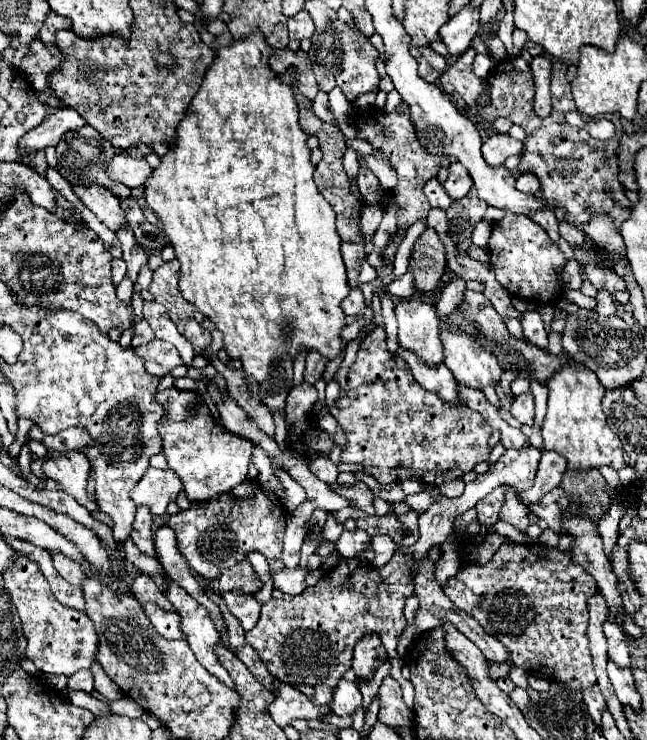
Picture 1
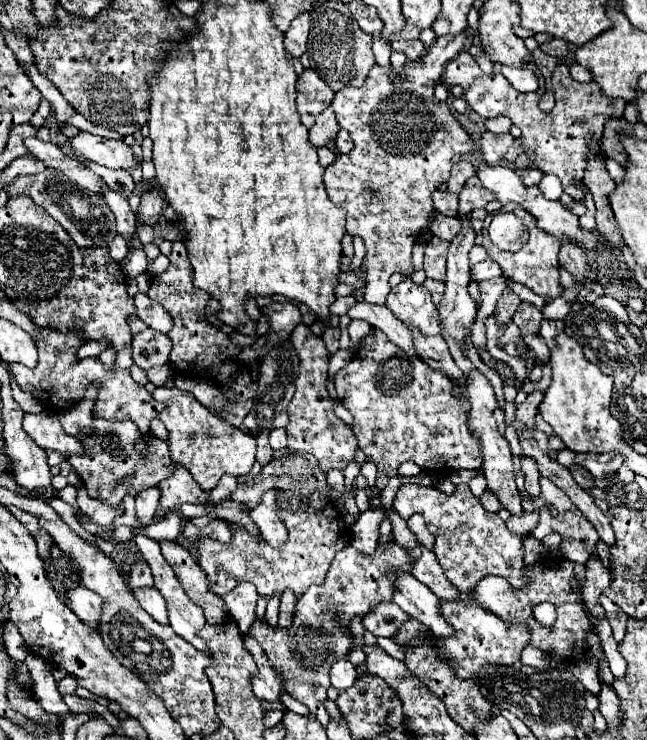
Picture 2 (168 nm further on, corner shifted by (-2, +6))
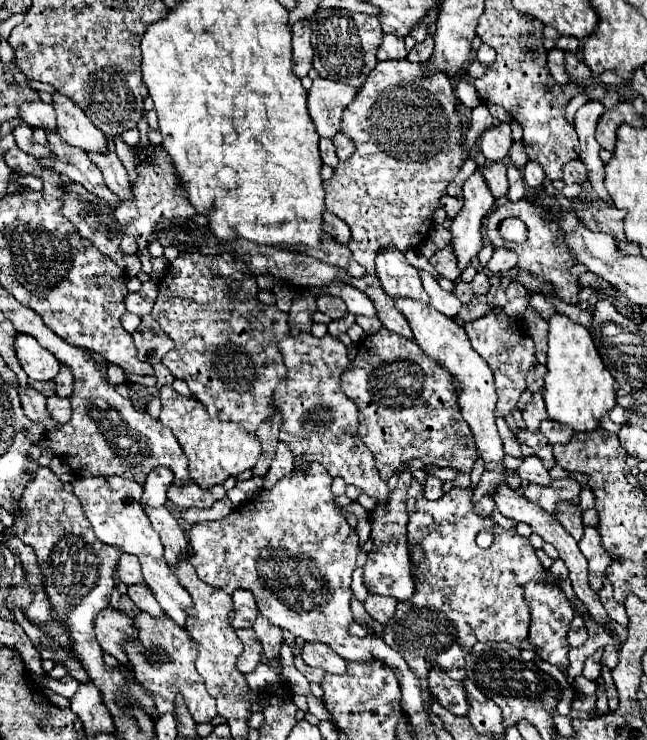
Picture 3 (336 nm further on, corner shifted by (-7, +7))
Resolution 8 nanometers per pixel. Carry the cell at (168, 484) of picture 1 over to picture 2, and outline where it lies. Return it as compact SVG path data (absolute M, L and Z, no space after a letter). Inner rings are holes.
M180 465L174 467L174 471L158 483L158 489L162 491L160 505L162 509L174 509L182 503L206 503L208 493L198 487L198 483L192 479L192 475L182 469Z

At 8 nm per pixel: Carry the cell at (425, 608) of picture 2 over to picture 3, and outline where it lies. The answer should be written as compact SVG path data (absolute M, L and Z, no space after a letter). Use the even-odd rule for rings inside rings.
M409 470L399 474L397 488L389 494L387 506L375 506L369 514L371 522L371 540L373 548L367 554L367 562L363 566L363 584L369 592L381 594L381 596L393 596L397 600L407 600L413 594L413 582L411 582L411 570L409 570L409 556L407 556L407 538L405 538L405 526L407 526L407 510L405 510L405 492L411 484L413 476Z

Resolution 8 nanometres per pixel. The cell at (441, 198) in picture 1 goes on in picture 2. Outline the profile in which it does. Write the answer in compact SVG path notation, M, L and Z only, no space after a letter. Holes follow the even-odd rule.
M434 191L432 193L432 201L434 201L434 207L438 213L442 215L450 215L454 217L458 213L458 195L452 195L448 191Z

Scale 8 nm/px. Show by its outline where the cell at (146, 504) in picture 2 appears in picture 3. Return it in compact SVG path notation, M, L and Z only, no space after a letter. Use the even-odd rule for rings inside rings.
M159 466L155 470L149 472L147 482L145 482L145 490L141 496L141 504L143 506L163 506L167 502L167 488L173 482L173 472L165 466Z

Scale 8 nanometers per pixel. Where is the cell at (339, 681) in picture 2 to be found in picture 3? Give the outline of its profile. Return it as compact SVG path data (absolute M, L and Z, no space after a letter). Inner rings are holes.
M305 642L301 648L301 658L307 666L321 668L331 674L345 674L347 672L347 660L339 658L339 654L333 652L323 642Z

